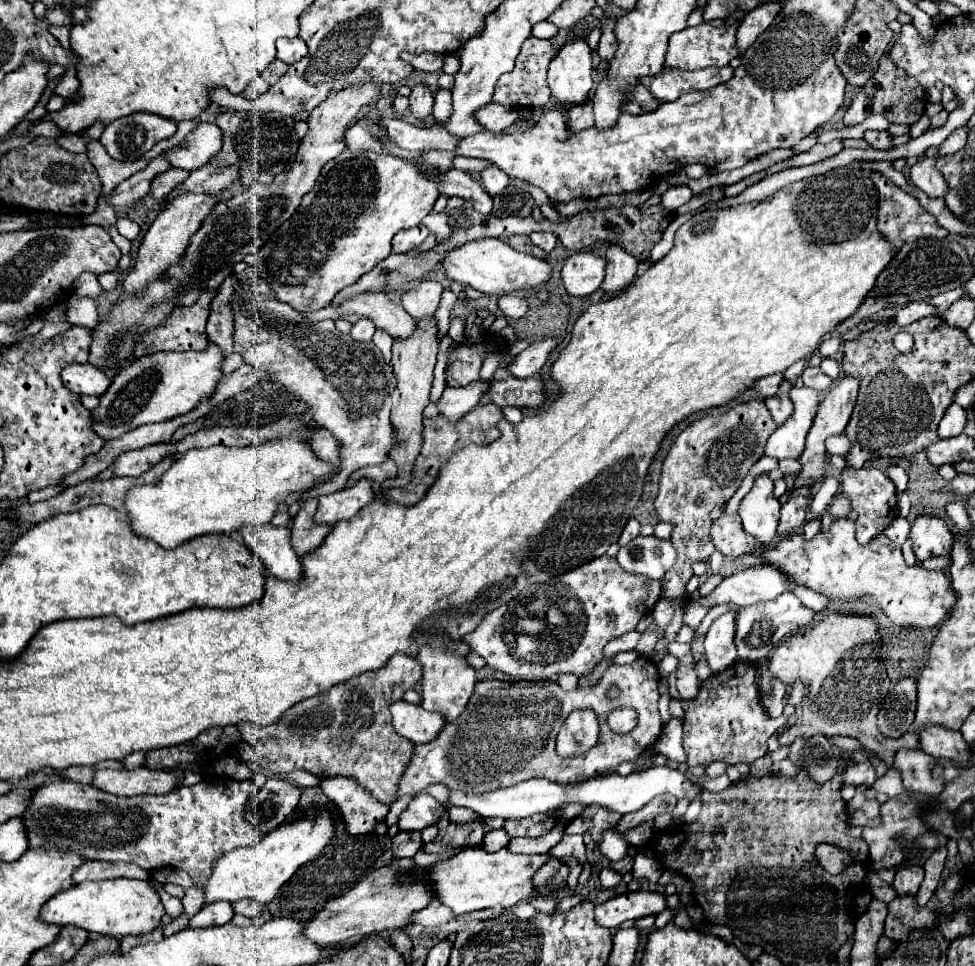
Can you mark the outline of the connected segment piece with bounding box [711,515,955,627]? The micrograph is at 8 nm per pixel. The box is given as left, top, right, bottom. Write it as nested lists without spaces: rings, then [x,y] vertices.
[[[721,515],[711,525],[711,541],[717,551],[729,557],[741,557],[745,553],[759,555],[765,563],[785,573],[789,581],[823,593],[829,599],[865,601],[867,605],[887,615],[887,619],[895,625],[937,627],[947,619],[949,609],[955,603],[955,593],[947,573],[927,571],[919,565],[907,567],[901,555],[901,547],[897,547],[883,533],[877,535],[877,539],[871,539],[867,545],[859,545],[855,539],[855,523],[851,519],[833,521],[827,531],[819,531],[809,541],[801,533],[787,535],[773,549],[769,549],[761,547],[761,543],[743,531],[739,515]]]

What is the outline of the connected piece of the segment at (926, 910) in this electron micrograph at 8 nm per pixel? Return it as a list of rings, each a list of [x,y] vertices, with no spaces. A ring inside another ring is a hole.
[[[897,897],[893,903],[889,903],[889,915],[885,923],[885,937],[903,943],[909,935],[909,931],[919,927],[933,927],[937,921],[933,917],[933,911],[937,909],[937,899],[933,897],[927,907],[917,909],[915,897]]]

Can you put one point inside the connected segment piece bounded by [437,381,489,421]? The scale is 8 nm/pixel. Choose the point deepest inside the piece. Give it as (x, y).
(455, 402)

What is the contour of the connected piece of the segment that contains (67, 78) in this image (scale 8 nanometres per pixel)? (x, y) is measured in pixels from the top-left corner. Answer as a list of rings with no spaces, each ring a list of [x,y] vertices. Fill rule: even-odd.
[[[69,67],[54,91],[57,95],[67,98],[73,96],[77,92],[79,85],[80,83],[76,77],[75,68]]]

